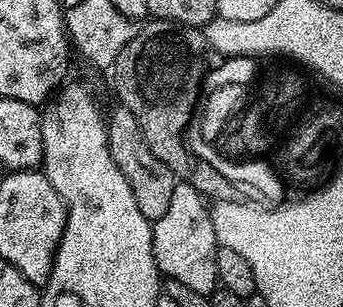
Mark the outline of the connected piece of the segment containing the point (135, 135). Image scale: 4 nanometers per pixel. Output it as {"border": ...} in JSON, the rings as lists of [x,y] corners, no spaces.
{"border":[[[118,104],[116,108],[110,113],[108,110],[105,127],[109,136],[111,159],[115,159],[115,167],[123,171],[123,179],[127,179],[131,187],[131,195],[135,195],[135,203],[139,206],[139,211],[143,211],[143,215],[150,223],[158,221],[163,219],[163,214],[171,203],[171,195],[175,191],[178,178],[169,170],[167,163],[155,159],[151,147],[147,147],[143,139],[143,131],[135,120],[135,115],[131,115],[131,111],[127,111],[125,105]]]}

